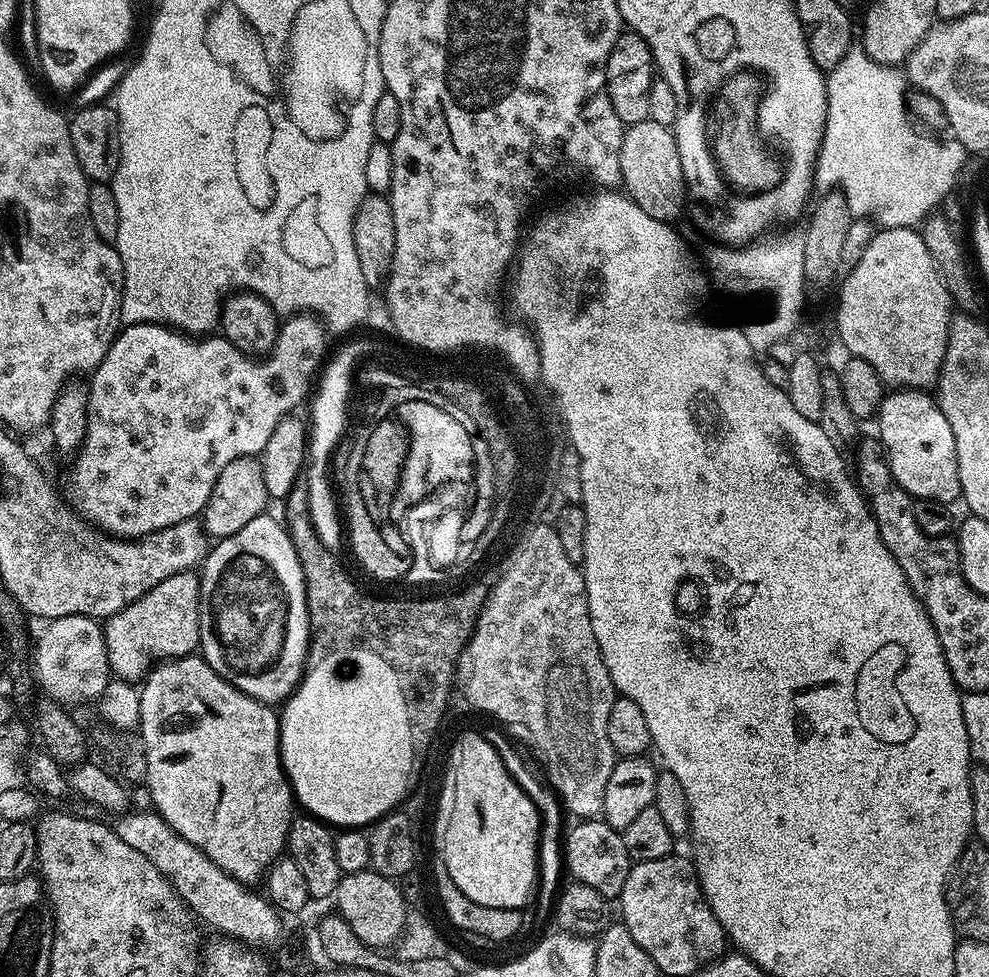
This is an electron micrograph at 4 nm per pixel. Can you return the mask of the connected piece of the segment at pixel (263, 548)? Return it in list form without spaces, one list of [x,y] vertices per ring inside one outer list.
[[[265,514],[254,518],[247,526],[242,526],[238,534],[230,534],[225,540],[216,540],[209,547],[207,556],[204,557],[202,567],[199,569],[200,577],[200,646],[199,655],[203,656],[213,670],[226,682],[230,682],[238,690],[242,690],[250,698],[254,698],[263,704],[279,705],[288,699],[296,691],[296,685],[300,683],[304,671],[305,660],[308,657],[309,645],[309,617],[307,610],[307,586],[304,578],[304,568],[296,553],[294,542],[288,534],[288,529],[279,519],[275,520],[271,514]]]

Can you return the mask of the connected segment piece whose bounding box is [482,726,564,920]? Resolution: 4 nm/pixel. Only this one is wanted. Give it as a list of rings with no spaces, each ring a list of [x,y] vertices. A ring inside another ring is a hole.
[[[500,726],[496,728],[483,729],[482,735],[486,738],[486,742],[490,742],[490,746],[494,746],[496,756],[502,758],[502,766],[504,770],[510,774],[510,778],[514,782],[518,782],[521,793],[527,796],[529,804],[533,804],[537,812],[540,814],[540,843],[538,845],[538,887],[534,892],[534,905],[536,904],[536,916],[540,920],[544,920],[553,915],[554,912],[554,901],[557,899],[558,889],[561,887],[562,881],[560,882],[560,872],[562,876],[562,869],[564,868],[564,854],[562,851],[562,828],[560,832],[560,812],[562,813],[562,805],[555,792],[552,791],[547,779],[533,765],[530,763],[529,757],[516,749],[516,744],[507,736],[505,729]]]

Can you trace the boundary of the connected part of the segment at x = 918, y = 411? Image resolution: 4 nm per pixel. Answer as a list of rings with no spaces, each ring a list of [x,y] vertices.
[[[924,390],[889,391],[880,403],[878,439],[884,447],[884,456],[888,460],[890,474],[898,482],[898,486],[902,486],[902,490],[906,490],[909,496],[918,500],[933,500],[952,506],[955,505],[955,500],[961,499],[954,430],[950,430],[950,422],[946,422],[946,414],[942,414],[939,403],[928,395],[929,393]]]

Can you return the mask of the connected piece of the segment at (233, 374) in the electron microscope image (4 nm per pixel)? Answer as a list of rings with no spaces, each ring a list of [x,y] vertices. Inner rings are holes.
[[[292,314],[281,323],[280,333],[271,352],[266,356],[253,358],[235,348],[223,334],[204,334],[197,338],[195,335],[181,332],[167,324],[129,324],[121,327],[116,333],[116,339],[112,341],[106,358],[102,358],[102,362],[90,376],[86,438],[79,452],[75,453],[76,465],[73,466],[72,473],[68,476],[66,496],[71,507],[75,508],[89,524],[99,528],[101,532],[121,538],[149,536],[158,530],[166,530],[178,522],[197,519],[203,513],[206,502],[214,490],[214,482],[218,482],[218,474],[222,474],[222,470],[226,470],[226,466],[230,466],[230,462],[247,456],[259,457],[270,441],[270,434],[274,433],[274,428],[278,426],[280,420],[295,413],[295,408],[304,399],[304,403],[309,399],[314,377],[321,371],[326,360],[324,347],[328,344],[327,335],[329,336],[329,333],[326,331],[321,317],[315,314]]]

